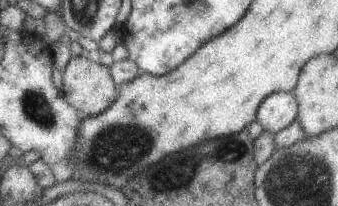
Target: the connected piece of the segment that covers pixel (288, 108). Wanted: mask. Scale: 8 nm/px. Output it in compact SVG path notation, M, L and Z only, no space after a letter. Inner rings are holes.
M292 92L273 93L269 95L257 109L255 121L263 127L263 131L273 134L286 129L298 115L298 103Z

